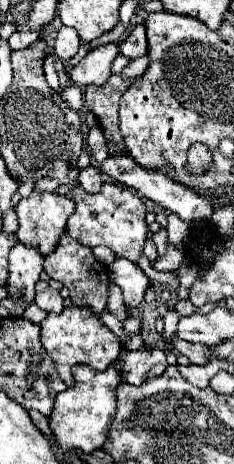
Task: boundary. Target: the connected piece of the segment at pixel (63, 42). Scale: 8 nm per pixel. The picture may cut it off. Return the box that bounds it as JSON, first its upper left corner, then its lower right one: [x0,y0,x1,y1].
[54,26,80,60]

